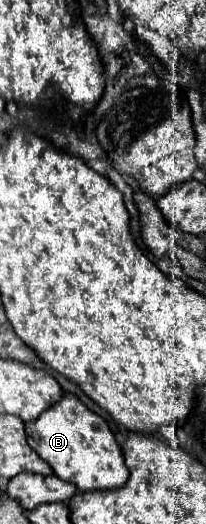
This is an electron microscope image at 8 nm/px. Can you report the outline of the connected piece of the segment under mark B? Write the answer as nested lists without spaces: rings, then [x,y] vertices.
[[[63,393],[63,397],[45,409],[35,421],[25,423],[25,431],[27,443],[53,469],[53,473],[73,483],[79,491],[117,489],[117,485],[125,485],[129,477],[123,453],[105,419],[87,409],[73,393]]]

